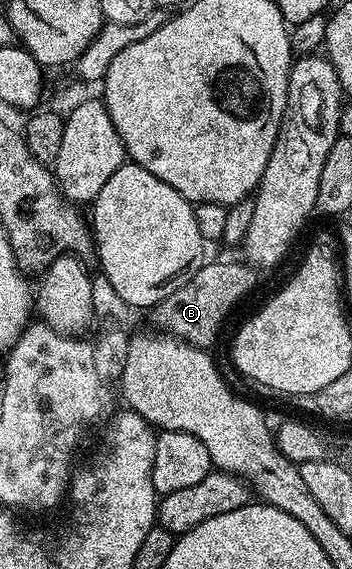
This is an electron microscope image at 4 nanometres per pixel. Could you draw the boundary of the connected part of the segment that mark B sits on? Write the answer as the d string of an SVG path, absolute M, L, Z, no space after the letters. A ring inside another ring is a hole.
M244 261L208 262L198 266L196 272L174 294L158 302L155 307L157 322L161 325L158 327L164 333L202 348L209 348L216 340L225 317L232 312L233 305L256 284L258 274L252 265Z

